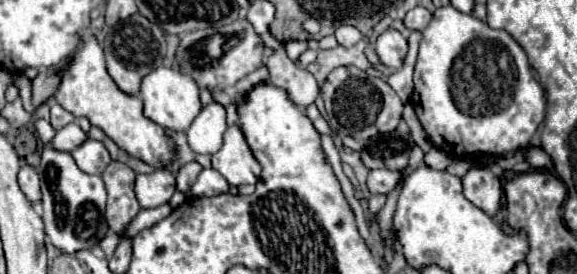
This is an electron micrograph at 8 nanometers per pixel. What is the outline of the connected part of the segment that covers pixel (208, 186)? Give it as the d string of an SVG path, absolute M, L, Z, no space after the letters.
M204 168L196 182L190 186L190 190L186 192L186 198L202 198L202 196L218 196L228 192L230 184L224 180L224 176L220 176L220 172L216 172L214 168Z

